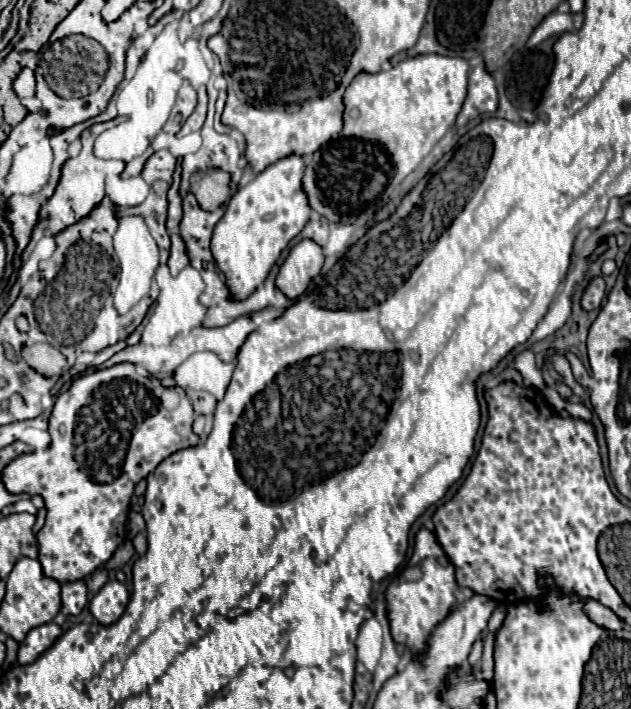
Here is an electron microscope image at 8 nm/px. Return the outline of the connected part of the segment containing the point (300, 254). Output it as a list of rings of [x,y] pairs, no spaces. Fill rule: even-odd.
[[[302,239],[290,249],[286,261],[282,263],[276,277],[276,287],[288,299],[300,297],[308,289],[310,281],[320,273],[322,263],[324,263],[322,247],[310,239]]]

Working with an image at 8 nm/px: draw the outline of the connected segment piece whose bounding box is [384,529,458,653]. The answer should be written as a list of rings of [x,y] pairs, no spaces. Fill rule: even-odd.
[[[420,529],[416,533],[414,553],[412,553],[408,565],[418,567],[422,571],[422,575],[414,583],[394,579],[386,587],[386,591],[384,591],[386,613],[388,613],[388,621],[390,621],[392,639],[398,645],[406,647],[410,653],[424,653],[424,641],[428,641],[428,633],[432,633],[432,629],[456,605],[454,591],[458,589],[458,585],[456,585],[456,577],[454,577],[454,565],[450,563],[450,559],[442,551],[442,547],[438,545],[436,535],[428,529]]]

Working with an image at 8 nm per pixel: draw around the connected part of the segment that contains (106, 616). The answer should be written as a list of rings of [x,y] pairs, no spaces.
[[[108,581],[90,601],[90,613],[100,625],[112,625],[128,605],[128,591],[120,581]]]

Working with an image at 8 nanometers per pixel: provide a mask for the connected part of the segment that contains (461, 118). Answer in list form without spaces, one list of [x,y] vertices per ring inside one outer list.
[[[476,67],[468,77],[468,97],[456,119],[456,129],[464,127],[468,121],[482,113],[492,113],[498,109],[498,93],[492,75],[482,67]]]

